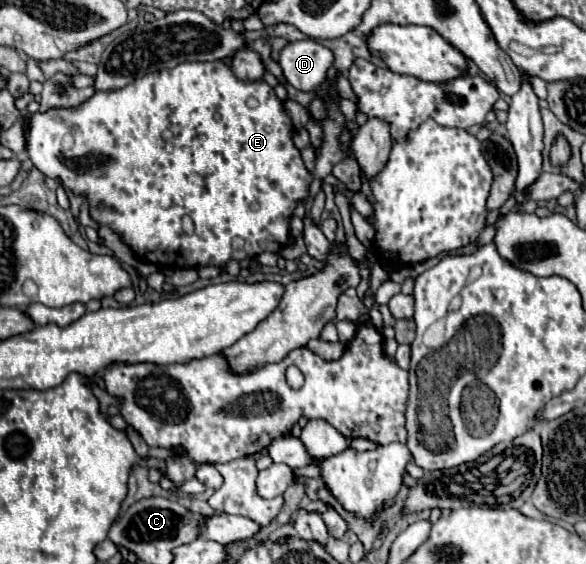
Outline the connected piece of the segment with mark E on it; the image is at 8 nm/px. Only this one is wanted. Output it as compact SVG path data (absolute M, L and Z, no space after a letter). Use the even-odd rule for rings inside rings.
M184 62L170 70L160 70L138 78L136 82L114 92L96 92L88 102L70 110L48 110L44 114L36 112L28 120L26 130L26 152L34 166L50 178L60 178L64 186L72 192L86 192L90 214L98 224L108 224L120 238L134 250L140 260L152 262L160 270L176 268L198 268L198 266L224 266L228 260L244 260L258 256L262 252L280 252L288 242L290 234L290 216L298 200L308 196L312 174L306 170L300 150L292 142L292 122L284 112L282 102L276 98L274 90L264 82L244 82L238 80L226 62ZM184 218L190 218L194 224L192 232L184 230Z

